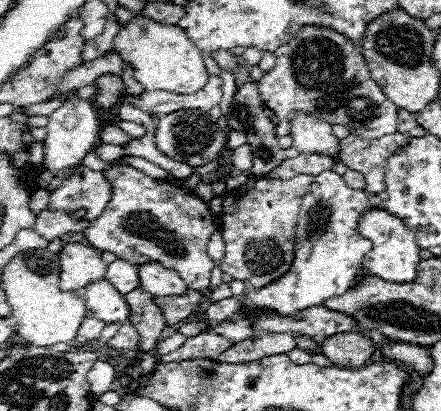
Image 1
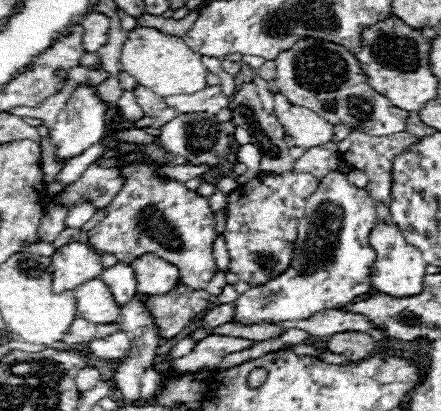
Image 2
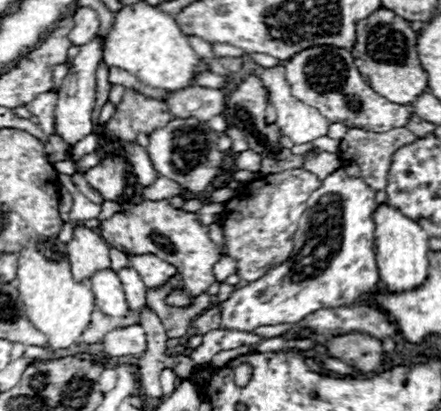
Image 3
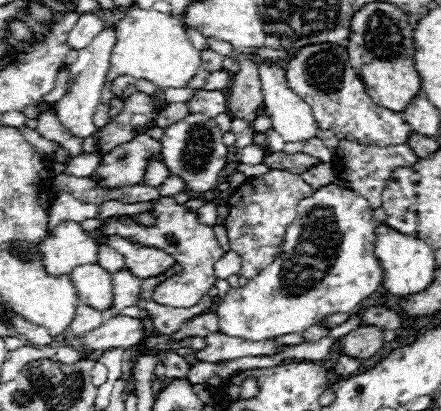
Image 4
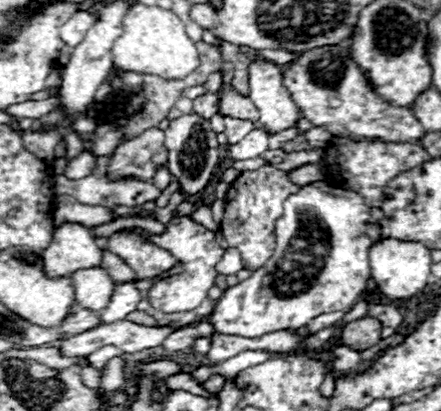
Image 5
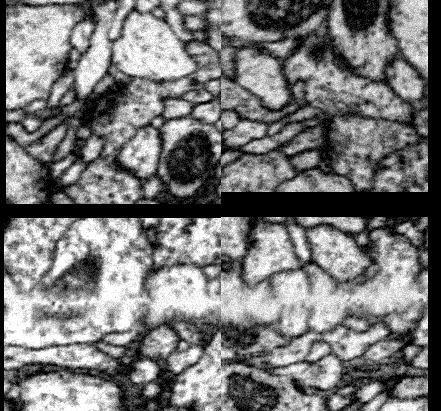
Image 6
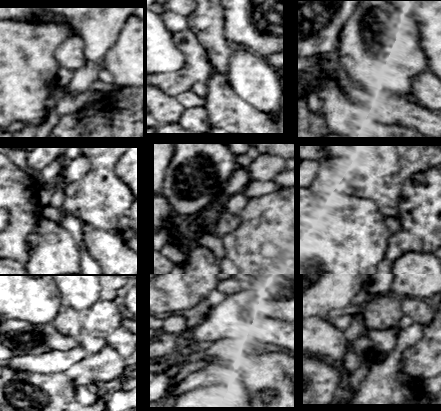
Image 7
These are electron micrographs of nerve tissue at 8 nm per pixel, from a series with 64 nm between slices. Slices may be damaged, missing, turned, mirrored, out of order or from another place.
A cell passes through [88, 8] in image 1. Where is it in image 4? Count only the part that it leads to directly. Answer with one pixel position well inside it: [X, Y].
[88, 26]

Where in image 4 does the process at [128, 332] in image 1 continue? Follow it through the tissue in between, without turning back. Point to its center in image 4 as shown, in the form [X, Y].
[123, 331]

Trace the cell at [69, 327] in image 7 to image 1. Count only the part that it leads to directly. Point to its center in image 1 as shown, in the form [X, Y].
[91, 329]

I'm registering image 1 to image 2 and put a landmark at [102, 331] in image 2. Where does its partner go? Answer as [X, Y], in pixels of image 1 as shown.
[108, 326]

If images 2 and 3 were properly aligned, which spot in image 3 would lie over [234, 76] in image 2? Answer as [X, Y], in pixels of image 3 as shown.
[235, 74]

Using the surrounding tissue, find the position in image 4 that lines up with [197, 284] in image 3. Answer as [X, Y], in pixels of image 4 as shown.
[198, 281]

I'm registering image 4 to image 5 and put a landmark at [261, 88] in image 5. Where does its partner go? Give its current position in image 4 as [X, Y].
[271, 89]

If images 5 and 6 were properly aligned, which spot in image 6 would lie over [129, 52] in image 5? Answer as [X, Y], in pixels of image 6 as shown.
[125, 59]

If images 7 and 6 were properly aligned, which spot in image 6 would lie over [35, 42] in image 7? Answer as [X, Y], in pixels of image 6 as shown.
[50, 25]

